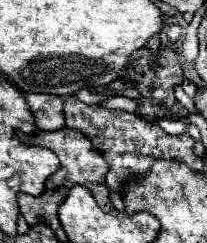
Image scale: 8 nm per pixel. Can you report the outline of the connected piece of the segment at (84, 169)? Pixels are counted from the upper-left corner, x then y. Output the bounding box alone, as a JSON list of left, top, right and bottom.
[18,128,112,212]

